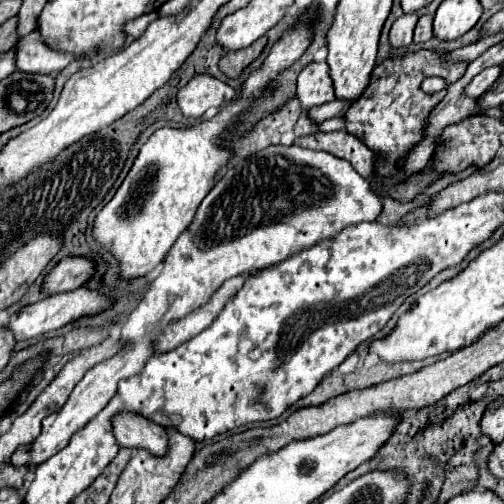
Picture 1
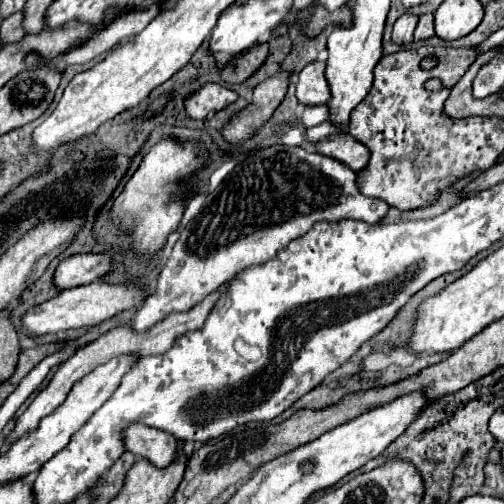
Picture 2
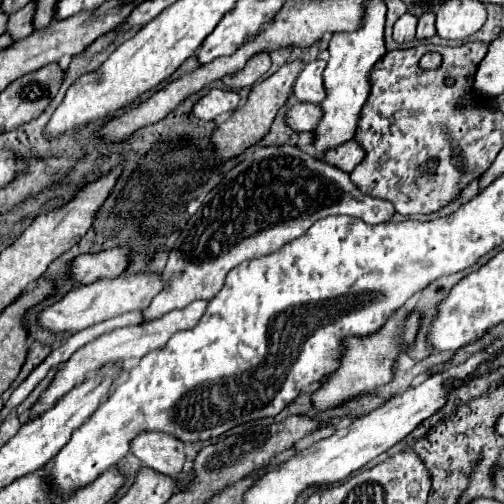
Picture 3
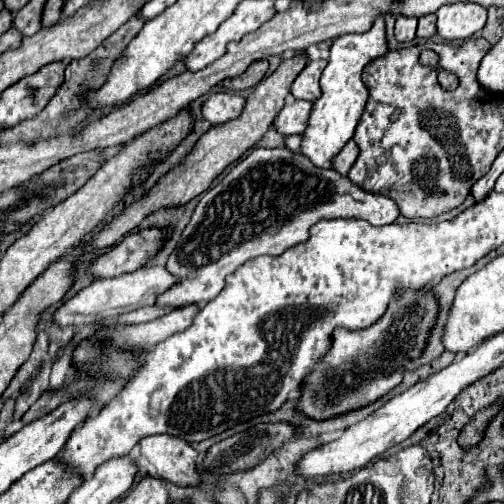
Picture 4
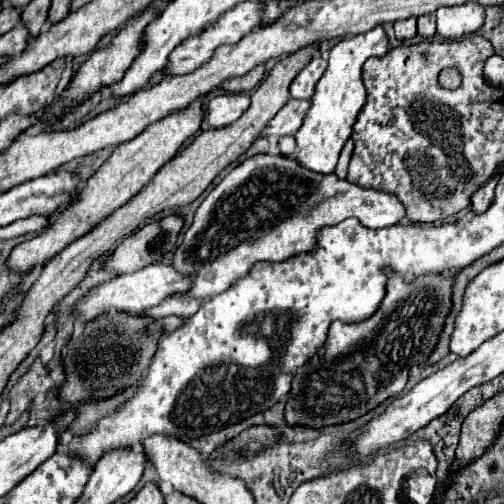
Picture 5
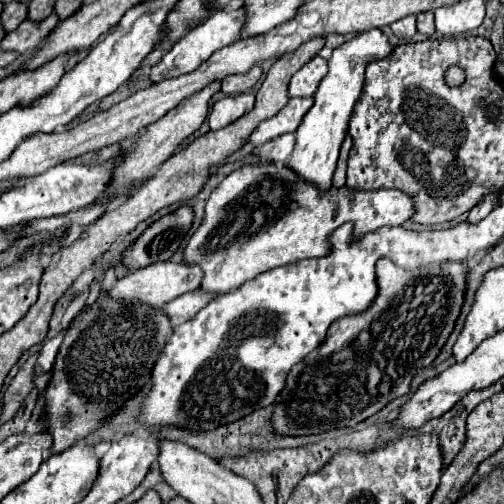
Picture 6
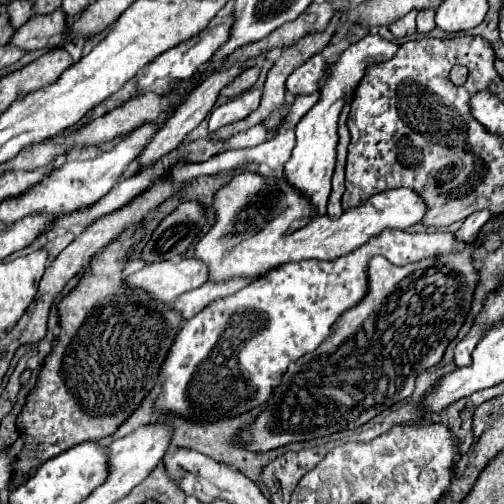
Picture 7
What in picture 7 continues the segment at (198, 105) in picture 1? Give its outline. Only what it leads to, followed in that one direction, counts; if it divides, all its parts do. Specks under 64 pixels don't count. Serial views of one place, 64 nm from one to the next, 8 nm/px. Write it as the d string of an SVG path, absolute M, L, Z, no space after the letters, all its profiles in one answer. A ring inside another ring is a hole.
M252 88L244 94L240 94L238 98L232 98L226 104L214 108L212 114L210 114L210 122L208 122L210 134L216 132L218 128L226 126L226 124L244 120L252 110L258 108L260 100L262 100L262 88Z

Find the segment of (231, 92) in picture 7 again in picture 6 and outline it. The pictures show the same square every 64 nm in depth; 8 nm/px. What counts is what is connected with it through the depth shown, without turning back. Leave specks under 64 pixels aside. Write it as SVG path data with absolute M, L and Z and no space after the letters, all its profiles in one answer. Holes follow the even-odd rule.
M252 66L246 74L234 74L234 76L228 76L222 80L222 92L224 94L242 94L242 92L248 92L254 88L254 84L260 80L262 76L262 70L258 66Z

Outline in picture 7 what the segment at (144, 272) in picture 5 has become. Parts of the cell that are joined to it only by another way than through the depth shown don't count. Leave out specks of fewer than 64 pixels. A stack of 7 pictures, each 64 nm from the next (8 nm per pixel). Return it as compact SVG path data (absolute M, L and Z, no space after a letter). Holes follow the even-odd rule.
M196 258L180 262L154 262L146 264L124 282L126 286L146 290L164 304L172 304L180 294L208 282L208 266L200 264Z

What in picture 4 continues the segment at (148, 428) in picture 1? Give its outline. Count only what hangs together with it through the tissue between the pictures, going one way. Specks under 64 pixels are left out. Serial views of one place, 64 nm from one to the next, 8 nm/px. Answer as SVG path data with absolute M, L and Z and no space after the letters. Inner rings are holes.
M156 434L140 440L142 456L158 470L162 480L168 480L176 486L200 486L200 472L196 468L198 452L186 444L186 440Z

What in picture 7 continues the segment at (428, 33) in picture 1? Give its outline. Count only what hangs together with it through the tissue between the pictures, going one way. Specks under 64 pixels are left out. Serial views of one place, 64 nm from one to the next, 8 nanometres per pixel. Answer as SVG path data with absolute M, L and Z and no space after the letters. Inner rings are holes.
M432 8L420 10L418 18L416 18L416 24L418 24L418 32L420 34L426 34L426 32L434 30L436 28L436 24L434 24L434 10Z

